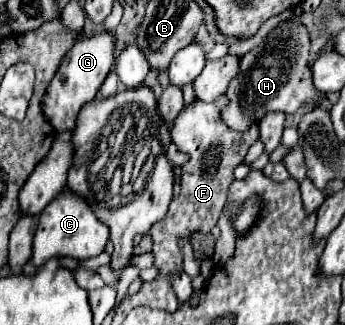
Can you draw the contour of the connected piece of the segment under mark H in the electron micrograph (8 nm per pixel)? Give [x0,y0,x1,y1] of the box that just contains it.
[222,20,318,130]

